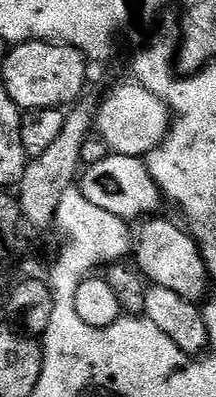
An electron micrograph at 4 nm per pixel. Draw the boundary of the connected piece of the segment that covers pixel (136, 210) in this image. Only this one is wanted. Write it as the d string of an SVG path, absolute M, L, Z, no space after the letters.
M109 152L106 160L98 160L98 164L87 167L79 175L78 187L95 207L125 220L144 220L161 213L162 195L156 181L150 176L148 163L144 158Z

